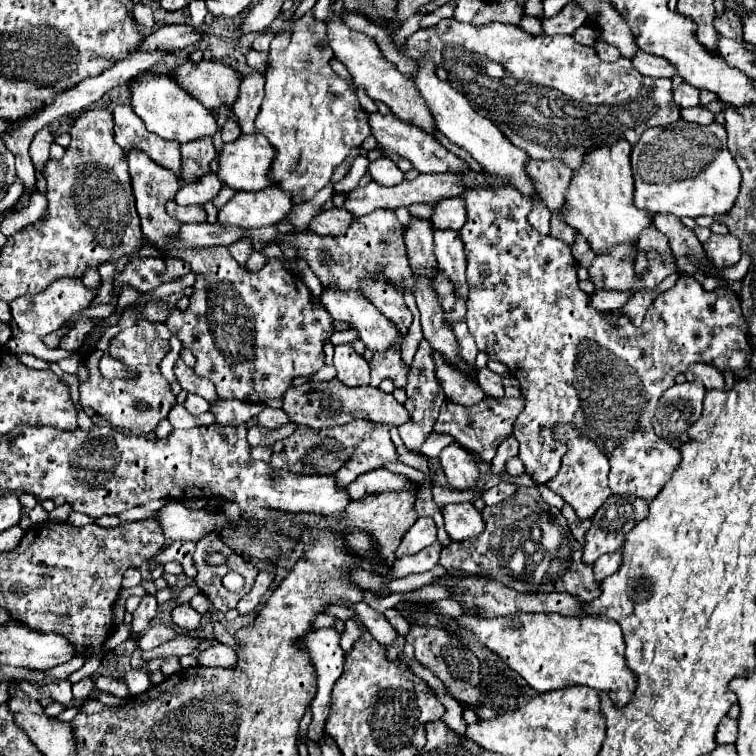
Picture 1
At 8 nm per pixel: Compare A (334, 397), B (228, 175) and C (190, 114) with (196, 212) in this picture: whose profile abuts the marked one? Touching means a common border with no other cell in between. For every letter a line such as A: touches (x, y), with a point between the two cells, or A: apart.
A: apart
B: apart
C: apart

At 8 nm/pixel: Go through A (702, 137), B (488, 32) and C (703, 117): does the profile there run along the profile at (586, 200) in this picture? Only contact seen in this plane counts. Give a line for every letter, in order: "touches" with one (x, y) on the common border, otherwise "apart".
A: touches (632, 186)
B: touches (603, 145)
C: apart

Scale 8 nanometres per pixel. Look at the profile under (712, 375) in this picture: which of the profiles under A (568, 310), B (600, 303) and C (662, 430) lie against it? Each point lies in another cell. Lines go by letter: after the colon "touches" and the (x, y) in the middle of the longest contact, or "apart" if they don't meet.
A: touches (704, 362)
B: apart
C: touches (698, 380)

